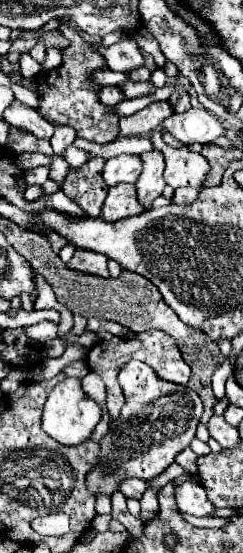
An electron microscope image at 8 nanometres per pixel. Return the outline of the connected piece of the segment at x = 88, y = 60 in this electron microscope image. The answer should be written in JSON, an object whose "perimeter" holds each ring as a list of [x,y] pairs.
{"perimeter":[[[75,39],[63,55],[63,65],[53,71],[41,71],[35,79],[35,91],[39,93],[39,113],[53,125],[69,125],[79,137],[93,143],[109,143],[117,139],[119,119],[109,113],[109,107],[99,103],[97,87],[89,83],[89,73],[95,69],[107,69],[105,59],[89,47],[83,39]]]}

